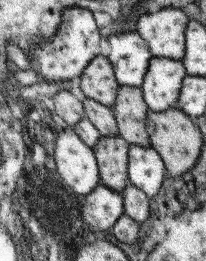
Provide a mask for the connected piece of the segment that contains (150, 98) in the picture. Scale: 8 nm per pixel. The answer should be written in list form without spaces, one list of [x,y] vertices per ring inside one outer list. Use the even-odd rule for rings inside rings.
[[[152,57],[141,90],[148,110],[162,112],[176,107],[187,73],[181,61]]]

